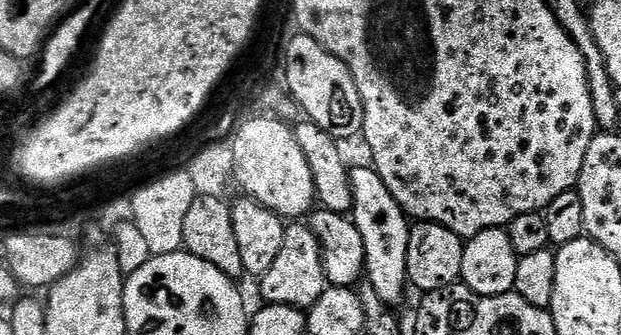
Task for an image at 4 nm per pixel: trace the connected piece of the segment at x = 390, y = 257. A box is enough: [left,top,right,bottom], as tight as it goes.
[350,166,410,305]

